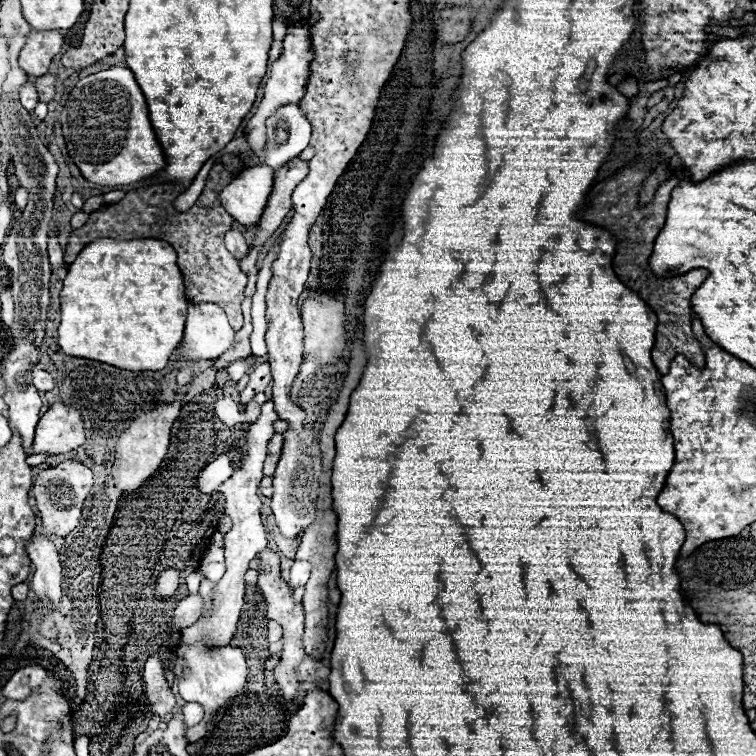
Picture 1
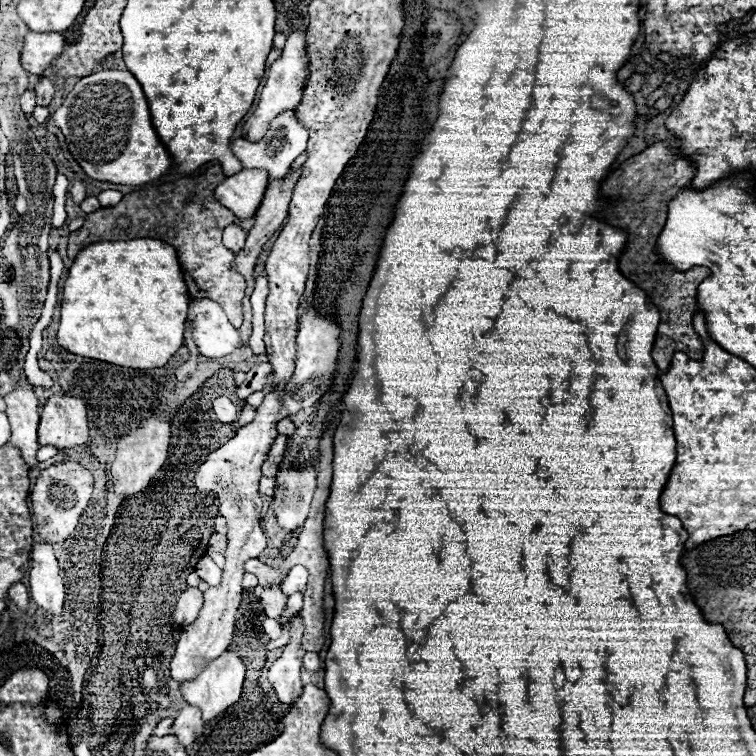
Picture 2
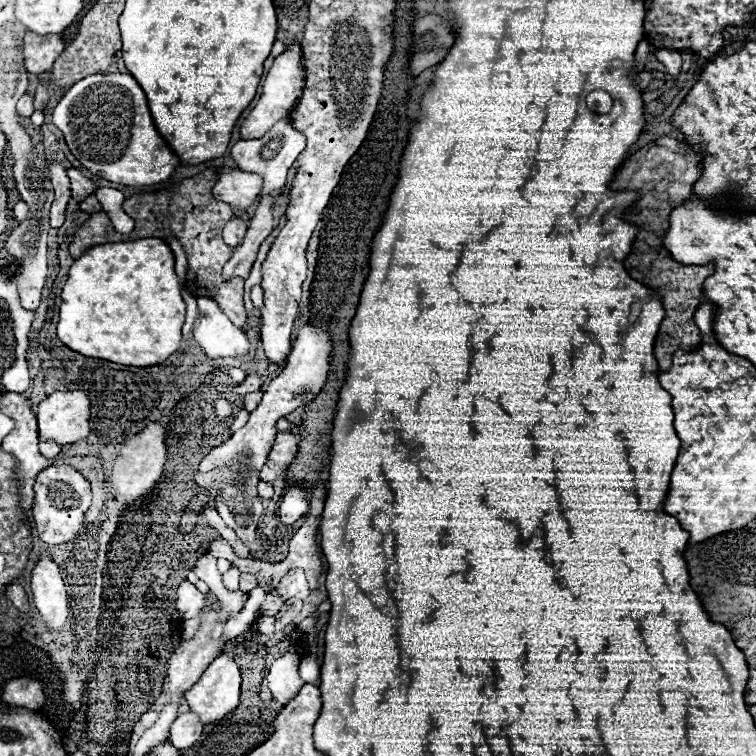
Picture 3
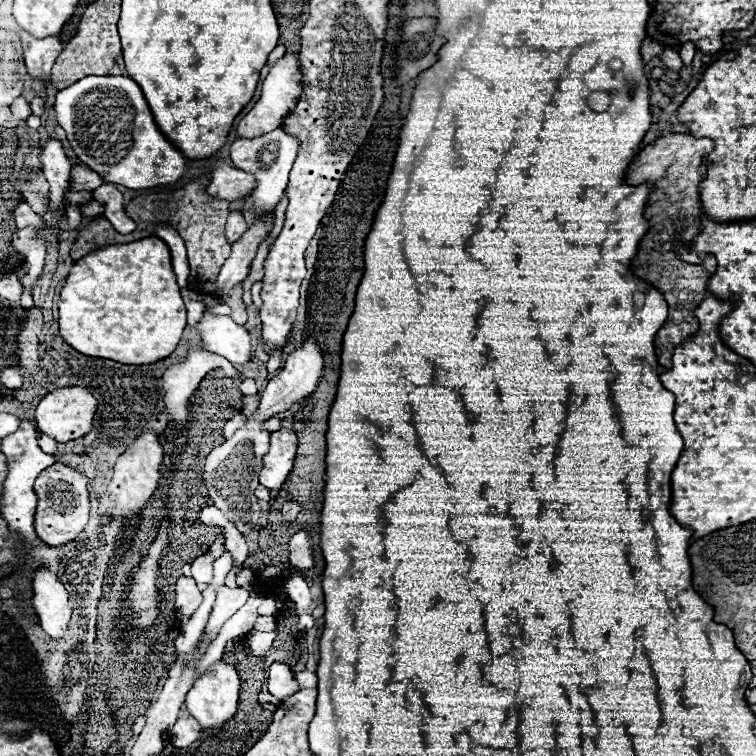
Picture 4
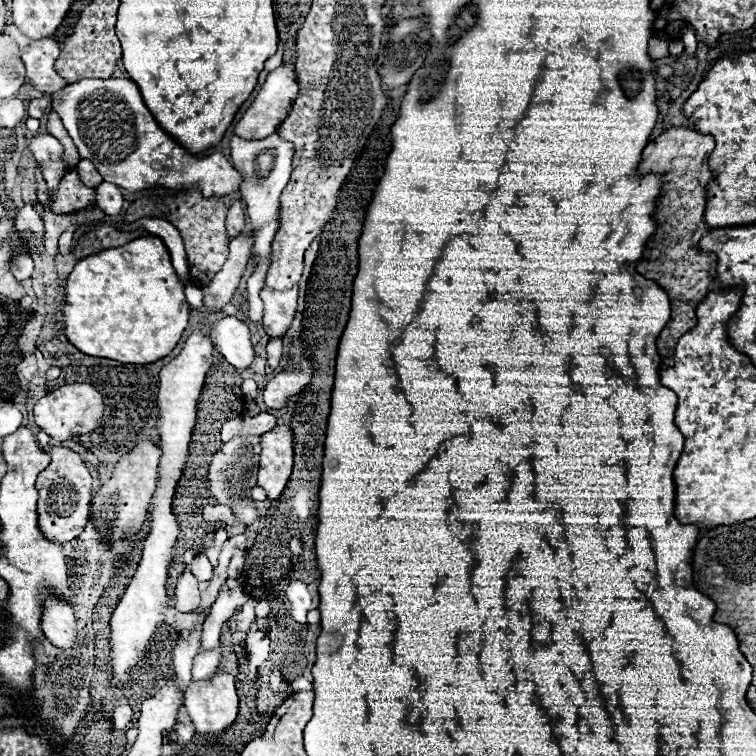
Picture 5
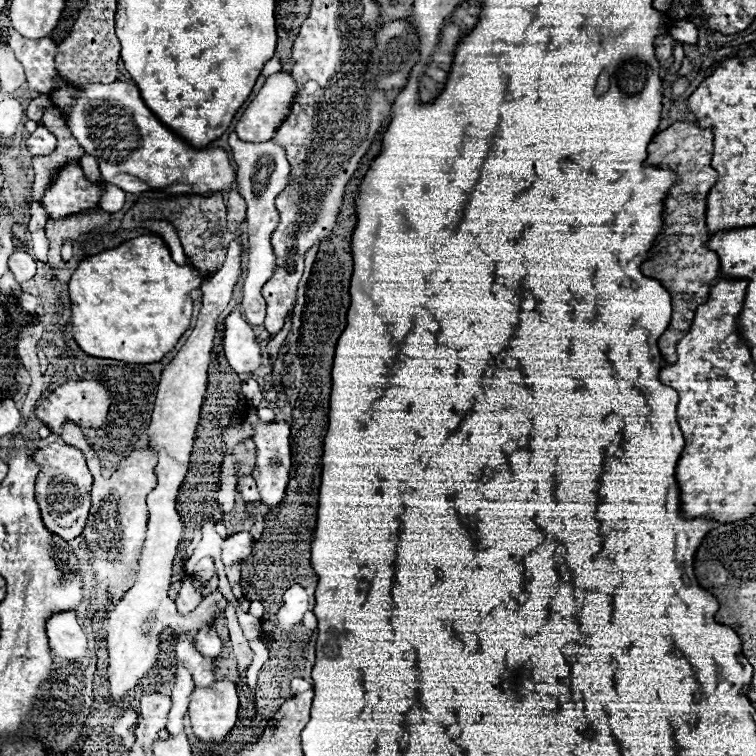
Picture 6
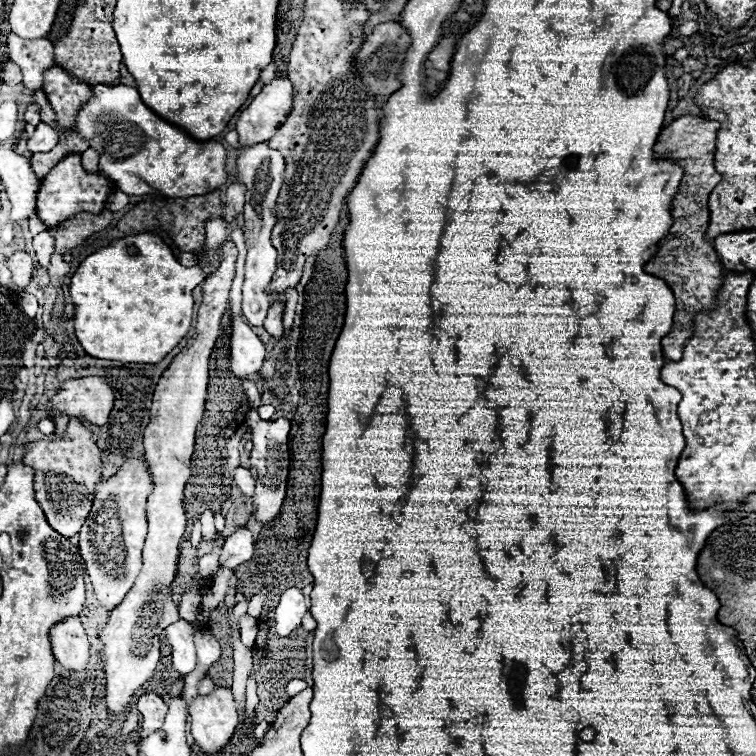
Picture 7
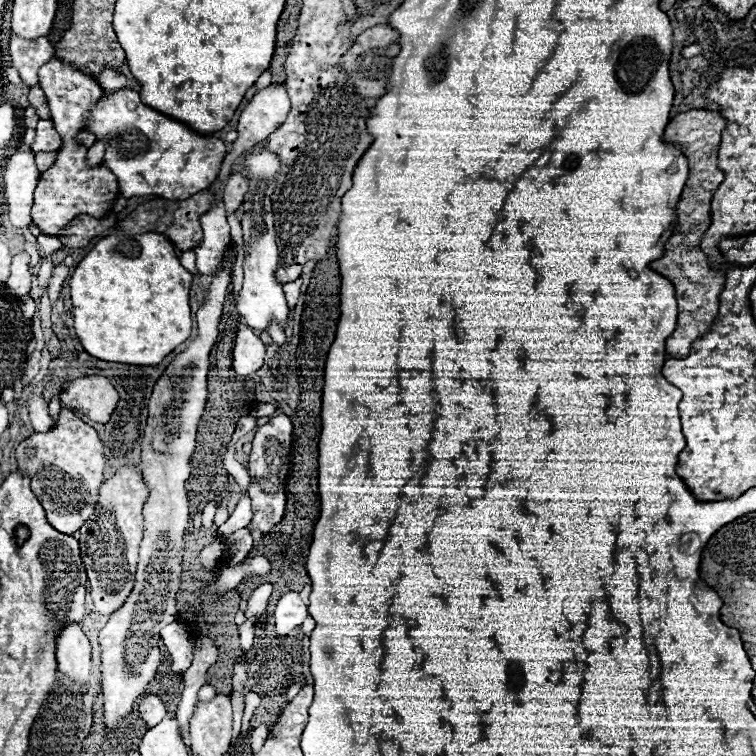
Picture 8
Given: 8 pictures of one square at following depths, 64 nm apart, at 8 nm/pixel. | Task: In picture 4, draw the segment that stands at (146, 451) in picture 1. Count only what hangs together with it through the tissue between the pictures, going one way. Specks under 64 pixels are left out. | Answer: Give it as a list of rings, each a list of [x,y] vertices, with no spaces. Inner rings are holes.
[[[144,432],[136,438],[134,444],[128,446],[128,450],[118,458],[118,462],[114,466],[112,480],[110,480],[104,496],[100,498],[98,510],[102,512],[102,516],[100,516],[102,524],[106,524],[108,520],[116,520],[116,518],[130,520],[144,508],[144,504],[152,498],[154,490],[158,488],[162,460],[164,460],[164,450],[158,442],[156,432]],[[106,514],[110,514],[110,516],[106,518]]]

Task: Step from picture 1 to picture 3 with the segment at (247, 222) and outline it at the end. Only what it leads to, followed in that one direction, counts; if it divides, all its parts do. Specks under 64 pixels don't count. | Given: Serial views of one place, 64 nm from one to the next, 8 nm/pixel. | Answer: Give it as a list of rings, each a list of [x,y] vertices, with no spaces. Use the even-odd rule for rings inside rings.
[[[222,170],[214,184],[214,198],[238,210],[248,210],[262,190],[262,178],[244,170]]]

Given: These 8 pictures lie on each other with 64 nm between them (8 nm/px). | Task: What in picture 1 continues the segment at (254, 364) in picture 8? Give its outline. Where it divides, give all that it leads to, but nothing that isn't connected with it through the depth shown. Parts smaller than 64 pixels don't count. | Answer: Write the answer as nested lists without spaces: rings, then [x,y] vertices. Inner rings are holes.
[[[212,302],[190,304],[180,352],[186,360],[214,360],[234,346],[234,330],[224,310]]]

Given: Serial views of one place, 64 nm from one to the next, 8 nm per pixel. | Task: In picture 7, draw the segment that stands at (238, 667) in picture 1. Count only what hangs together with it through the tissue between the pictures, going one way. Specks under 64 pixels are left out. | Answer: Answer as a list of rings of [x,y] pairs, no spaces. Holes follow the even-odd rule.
[[[216,688],[208,696],[198,696],[190,704],[190,724],[194,744],[204,754],[218,754],[238,724],[230,688]]]

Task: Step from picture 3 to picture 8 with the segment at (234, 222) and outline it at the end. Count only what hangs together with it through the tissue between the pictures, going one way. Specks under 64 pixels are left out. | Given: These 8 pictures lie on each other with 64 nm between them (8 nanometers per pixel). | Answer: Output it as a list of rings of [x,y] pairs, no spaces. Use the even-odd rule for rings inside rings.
[[[238,170],[234,174],[230,174],[226,186],[224,186],[224,204],[226,204],[226,212],[234,212],[238,210],[238,206],[244,200],[244,194],[248,192],[248,178]]]

